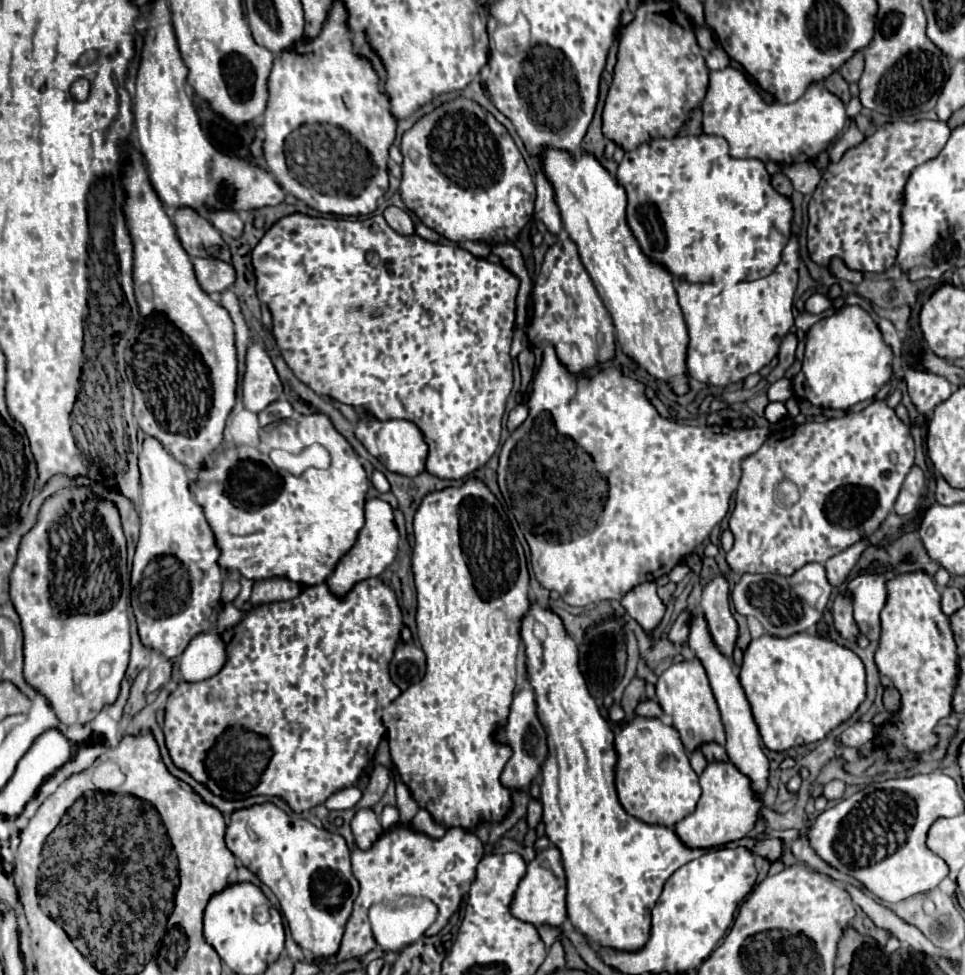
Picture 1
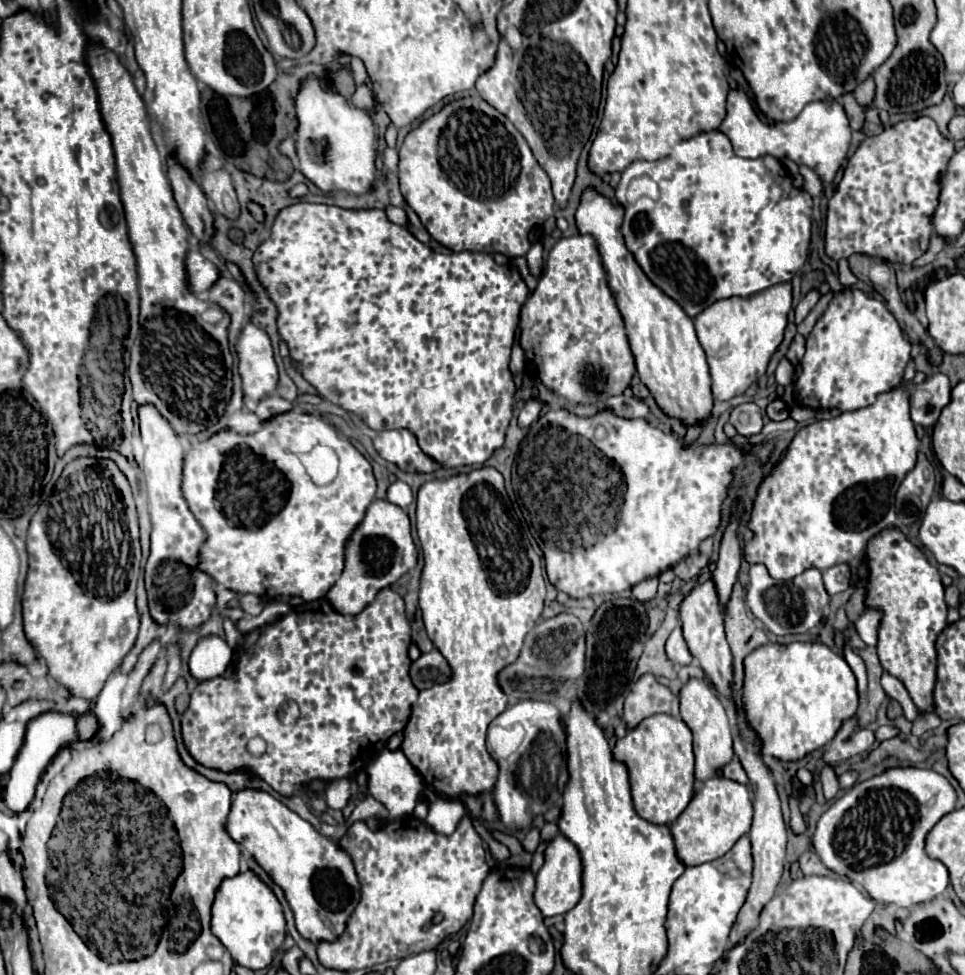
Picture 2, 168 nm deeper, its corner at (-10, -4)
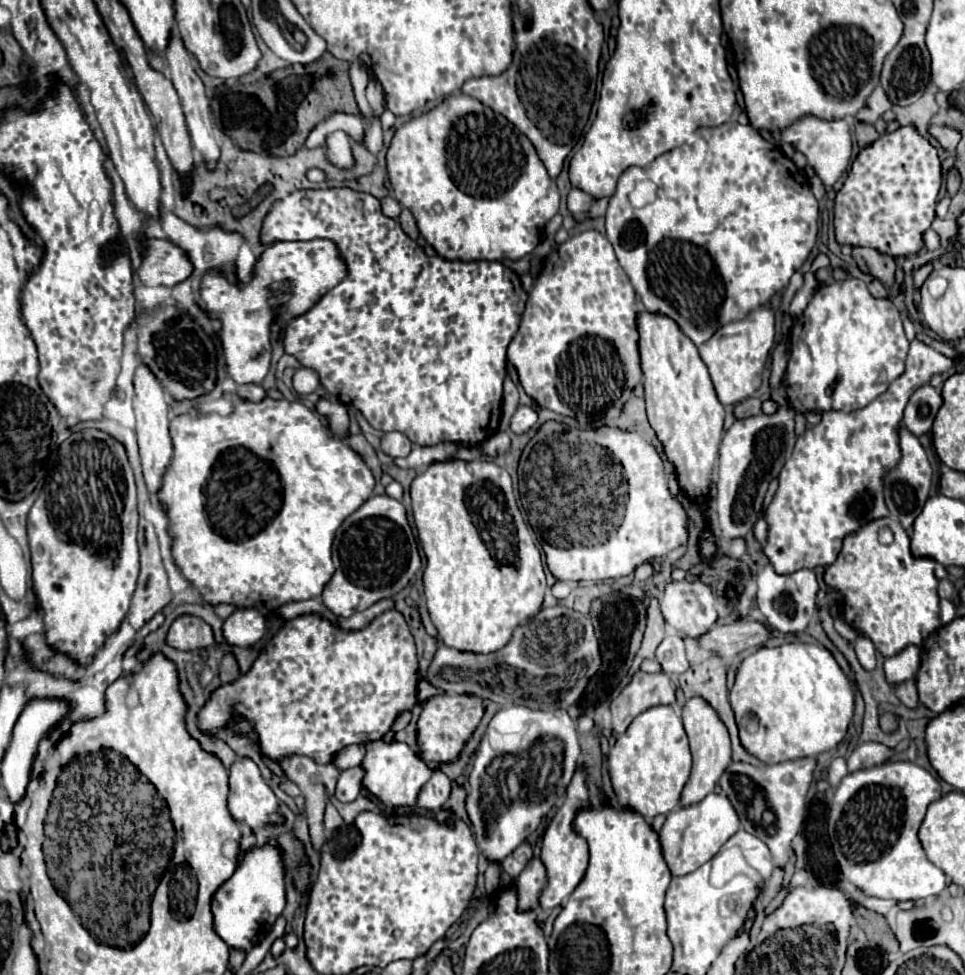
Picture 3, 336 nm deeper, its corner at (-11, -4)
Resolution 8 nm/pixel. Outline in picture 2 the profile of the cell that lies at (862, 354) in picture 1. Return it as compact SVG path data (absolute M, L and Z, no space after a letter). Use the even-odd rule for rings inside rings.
M844 287L840 293L832 297L826 311L816 321L814 329L806 337L806 353L800 361L800 373L794 381L794 393L800 405L810 409L840 409L840 411L856 411L860 407L870 405L872 397L890 391L896 387L904 369L910 361L910 341L904 337L898 321L886 309L886 305L878 299L870 299L864 291Z

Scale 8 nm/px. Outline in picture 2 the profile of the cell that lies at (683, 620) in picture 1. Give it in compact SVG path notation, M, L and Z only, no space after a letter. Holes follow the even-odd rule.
M676 627L676 629L670 633L670 637L668 637L668 641L666 641L666 655L668 655L668 659L670 659L672 663L676 663L676 665L690 665L692 655L690 655L686 643L684 643L682 629L680 629L680 627Z

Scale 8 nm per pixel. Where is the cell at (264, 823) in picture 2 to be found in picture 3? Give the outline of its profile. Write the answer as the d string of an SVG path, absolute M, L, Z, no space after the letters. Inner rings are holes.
M237 759L229 771L229 811L237 823L245 823L253 833L265 827L285 825L285 815L279 811L279 799L269 789L265 779L259 773L259 767L251 759Z

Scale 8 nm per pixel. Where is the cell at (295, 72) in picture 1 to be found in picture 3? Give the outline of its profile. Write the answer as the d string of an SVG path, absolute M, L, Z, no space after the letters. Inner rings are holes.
M333 131L325 137L325 153L327 161L335 165L337 169L353 169L355 157L353 157L353 139L345 131Z

